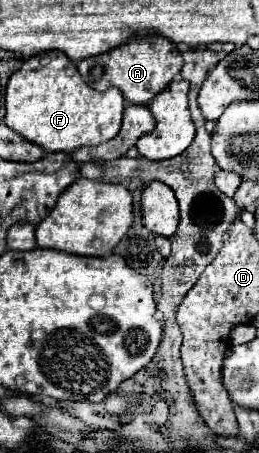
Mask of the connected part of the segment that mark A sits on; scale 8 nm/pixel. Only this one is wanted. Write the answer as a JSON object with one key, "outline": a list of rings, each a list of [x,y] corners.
{"outline":[[[138,34],[138,38],[130,38],[126,44],[110,52],[102,52],[96,58],[84,58],[78,62],[78,72],[90,88],[102,92],[112,84],[120,88],[124,98],[132,104],[148,104],[164,86],[174,80],[180,70],[182,54],[168,38],[162,38],[160,34]]]}

